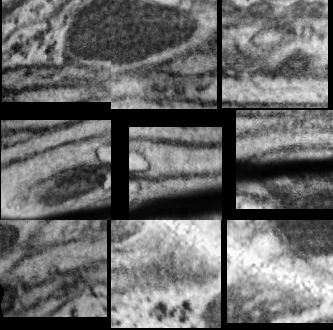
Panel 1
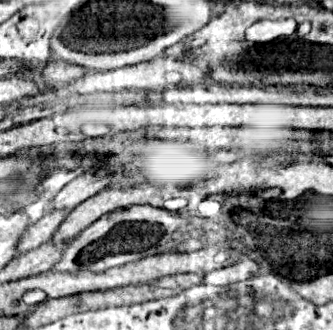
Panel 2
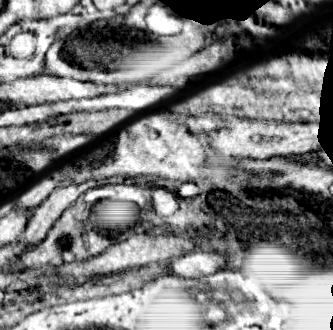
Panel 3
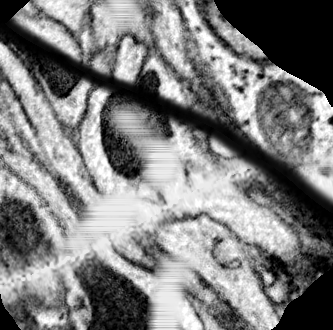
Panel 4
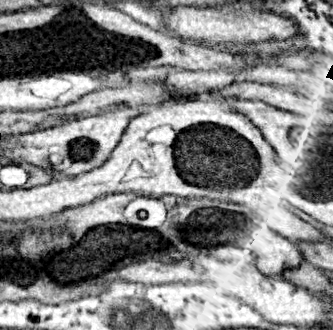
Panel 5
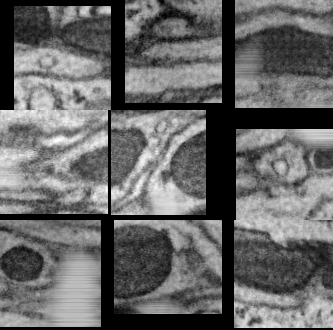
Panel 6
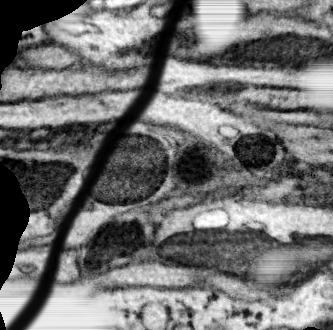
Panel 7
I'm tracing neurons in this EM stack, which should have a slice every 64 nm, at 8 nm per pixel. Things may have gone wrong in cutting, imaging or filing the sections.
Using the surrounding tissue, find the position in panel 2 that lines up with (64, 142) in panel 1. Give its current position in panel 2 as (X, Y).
(52, 114)

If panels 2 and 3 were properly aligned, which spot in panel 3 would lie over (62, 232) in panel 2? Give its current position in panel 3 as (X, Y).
(41, 219)

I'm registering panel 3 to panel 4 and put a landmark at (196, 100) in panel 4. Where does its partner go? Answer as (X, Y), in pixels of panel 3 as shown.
(105, 261)

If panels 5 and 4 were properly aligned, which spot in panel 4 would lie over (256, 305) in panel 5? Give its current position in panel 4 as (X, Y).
(182, 32)

